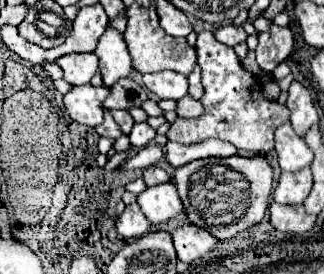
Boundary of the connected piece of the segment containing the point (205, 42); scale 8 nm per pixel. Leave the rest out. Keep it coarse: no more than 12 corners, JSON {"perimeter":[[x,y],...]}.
{"perimeter":[[198,33],[198,119],[166,137],[210,137],[244,153],[272,151],[286,105],[264,99],[234,49]]}

